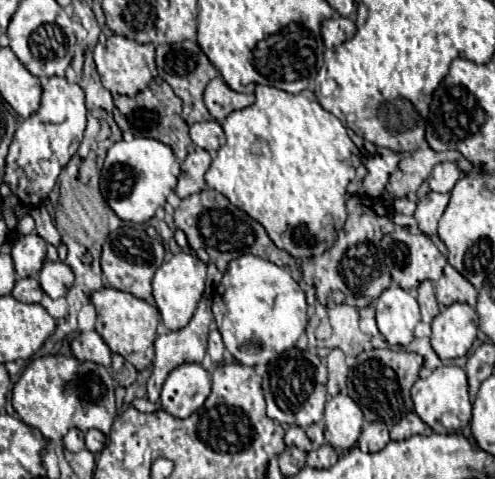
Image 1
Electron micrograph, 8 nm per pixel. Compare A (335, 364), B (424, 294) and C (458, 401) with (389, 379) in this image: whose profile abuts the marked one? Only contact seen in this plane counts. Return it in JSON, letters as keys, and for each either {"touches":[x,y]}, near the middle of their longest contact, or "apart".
{"A":{"touches":[347,378]},"B":"apart","C":{"touches":[410,394]}}

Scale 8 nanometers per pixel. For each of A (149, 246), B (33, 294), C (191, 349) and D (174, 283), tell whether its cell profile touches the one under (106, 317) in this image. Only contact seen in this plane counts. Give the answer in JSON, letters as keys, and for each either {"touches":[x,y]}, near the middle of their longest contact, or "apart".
{"A":{"touches":[127,291]},"B":"apart","C":{"touches":[153,350]},"D":{"touches":[158,311]}}

